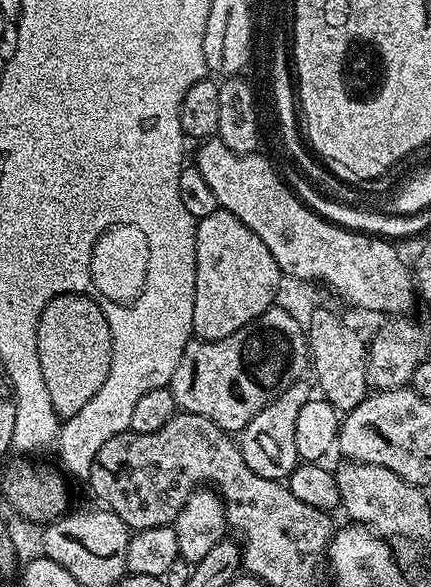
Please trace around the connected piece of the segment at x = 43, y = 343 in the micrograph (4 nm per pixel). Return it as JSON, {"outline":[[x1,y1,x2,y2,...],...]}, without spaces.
{"outline":[[59,295,54,297,42,309,42,317,38,317,38,365,42,365,42,381,46,381,46,393,50,393,50,405,56,410,61,420,74,417,102,384,110,373,112,360,112,338,110,325,102,313,102,309,90,297,85,295]]}

